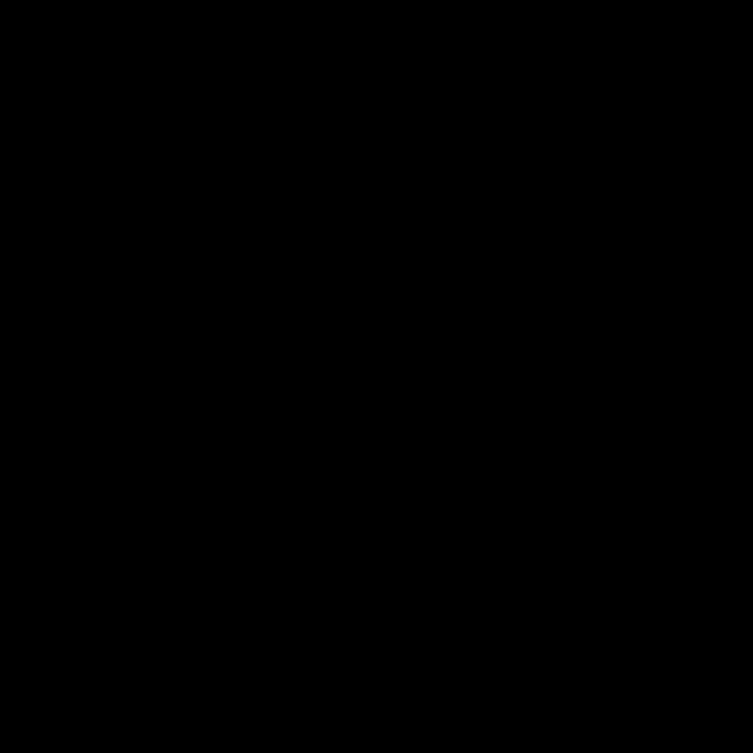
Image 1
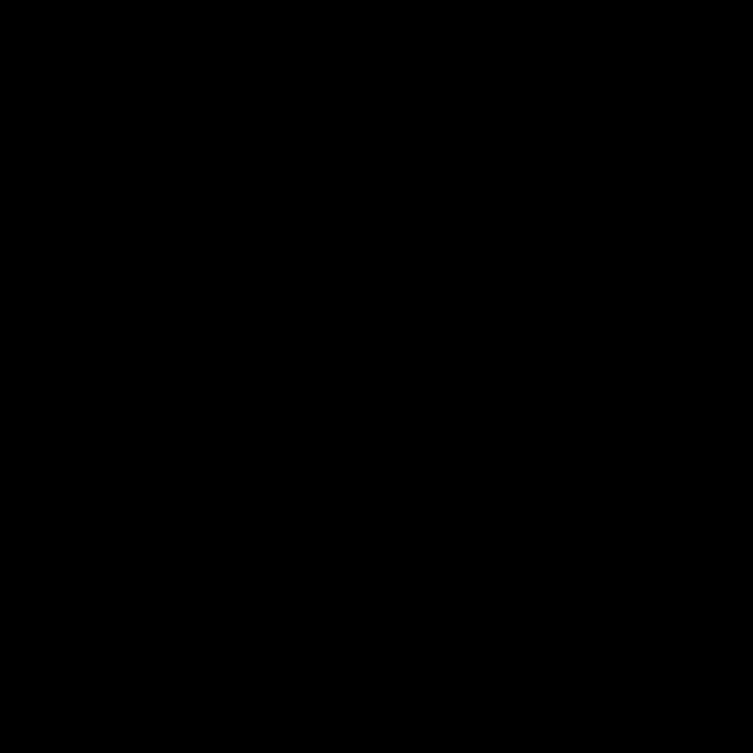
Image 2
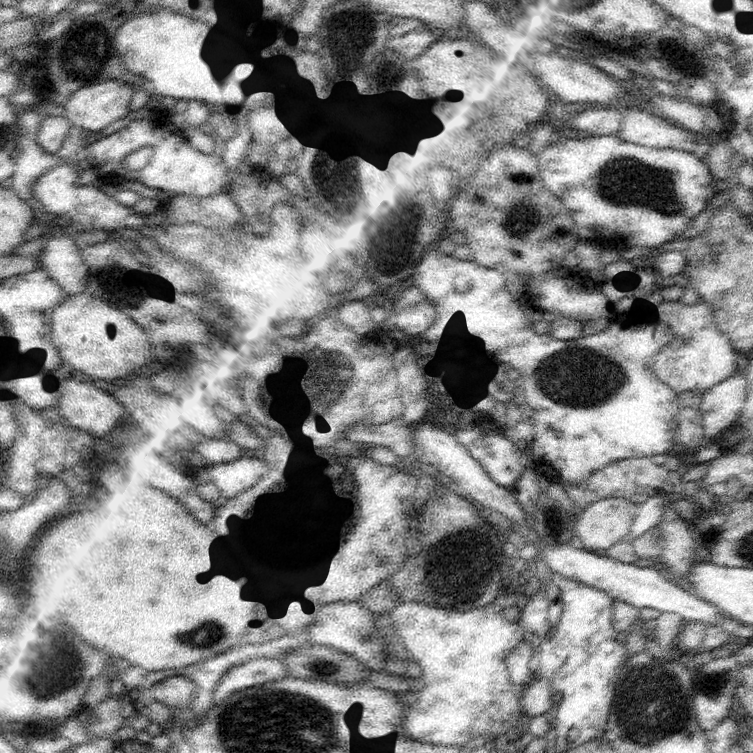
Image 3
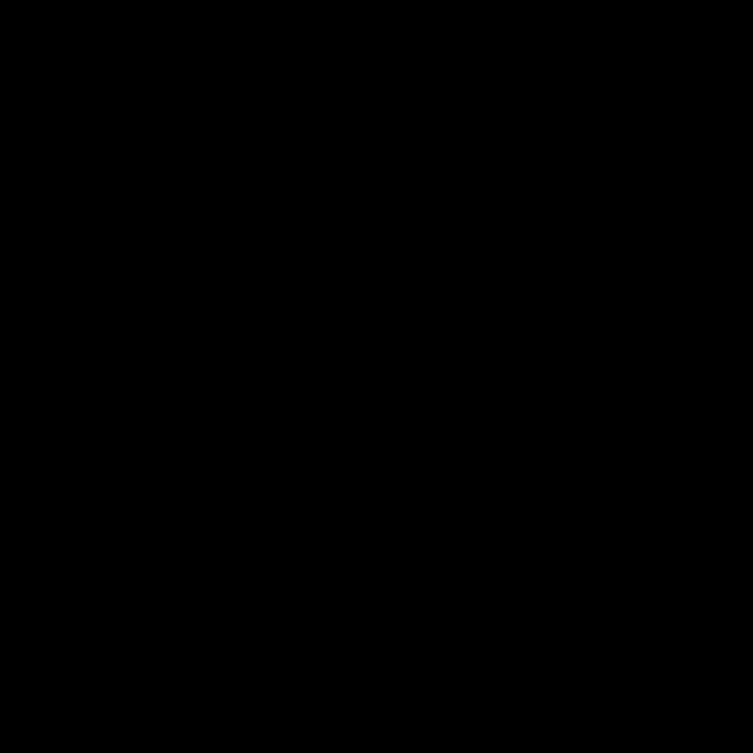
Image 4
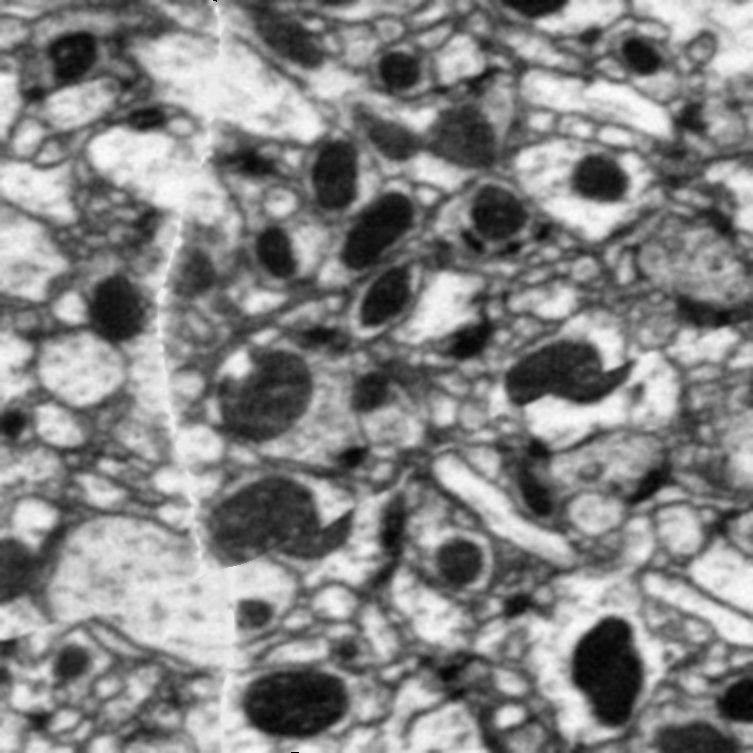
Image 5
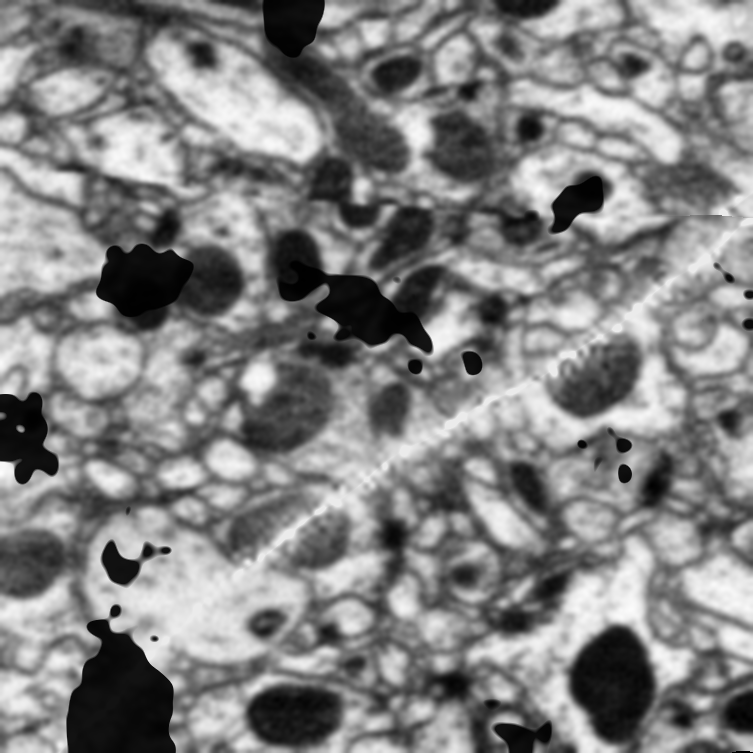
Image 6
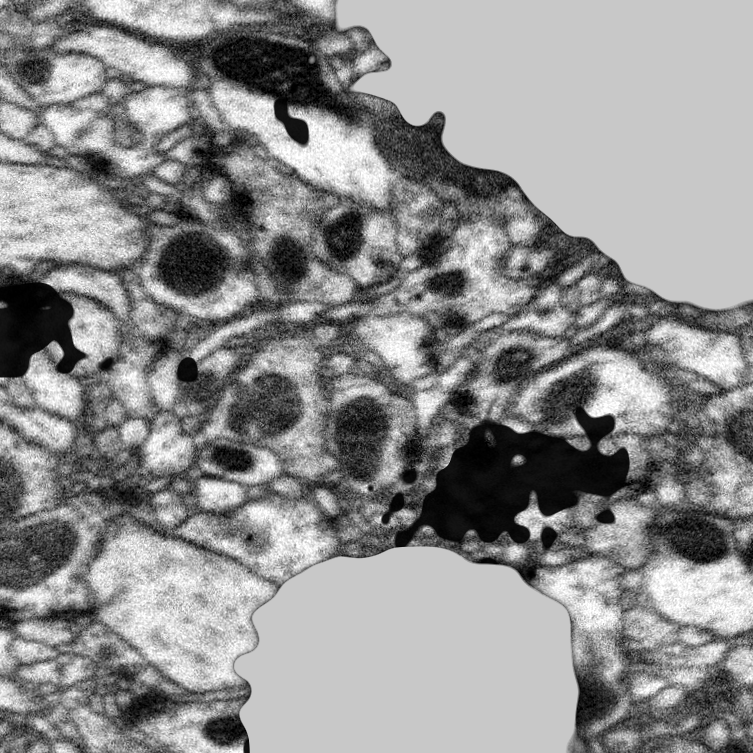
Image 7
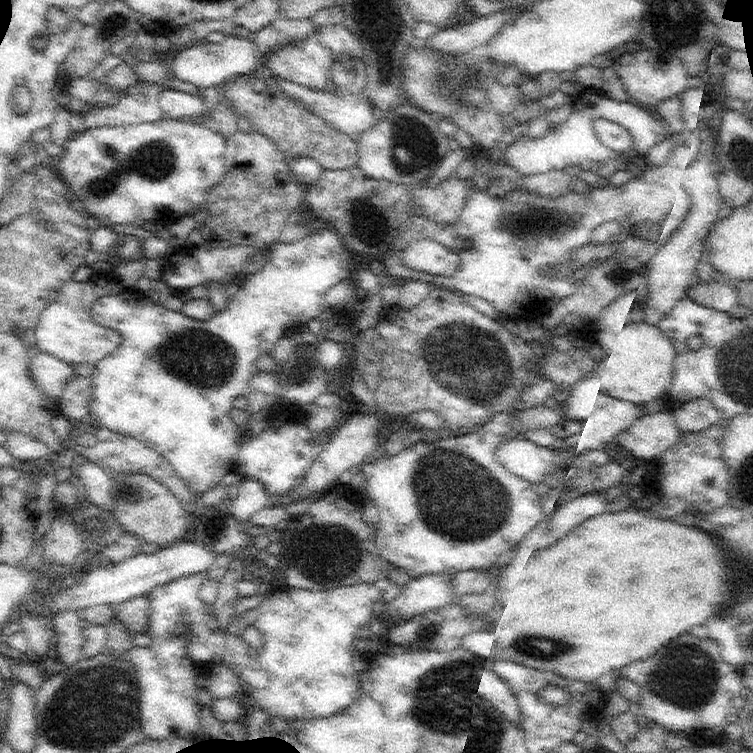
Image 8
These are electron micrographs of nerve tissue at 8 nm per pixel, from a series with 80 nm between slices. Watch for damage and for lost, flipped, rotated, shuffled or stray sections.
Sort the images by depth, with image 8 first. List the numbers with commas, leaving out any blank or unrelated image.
8, 3, 5, 6, 7

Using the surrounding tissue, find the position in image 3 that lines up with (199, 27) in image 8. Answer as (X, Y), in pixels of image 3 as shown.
(575, 38)

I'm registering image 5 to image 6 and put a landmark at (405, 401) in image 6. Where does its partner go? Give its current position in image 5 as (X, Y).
(382, 392)

